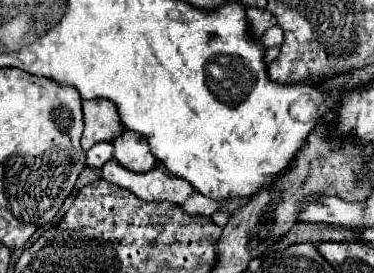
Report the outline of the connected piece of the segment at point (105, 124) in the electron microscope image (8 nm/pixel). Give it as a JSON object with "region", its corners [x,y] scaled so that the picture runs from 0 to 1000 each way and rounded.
{"region":[[[227,366],[222,374],[222,440],[227,476],[217,505],[222,549],[238,549],[254,520],[302,520],[313,498],[334,484],[329,447],[318,440],[318,410],[307,381],[291,366]]]}

